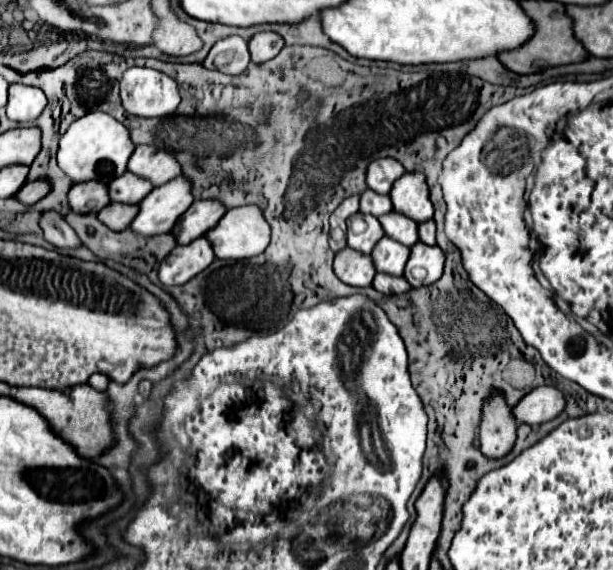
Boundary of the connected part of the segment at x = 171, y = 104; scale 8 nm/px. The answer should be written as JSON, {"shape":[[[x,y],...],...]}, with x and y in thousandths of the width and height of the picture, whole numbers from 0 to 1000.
{"shape":[[[212,118],[202,125],[196,174],[202,191],[225,205],[268,205],[294,181],[287,142],[241,118]]]}

